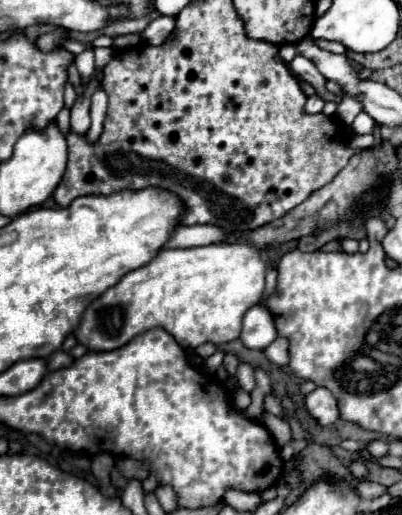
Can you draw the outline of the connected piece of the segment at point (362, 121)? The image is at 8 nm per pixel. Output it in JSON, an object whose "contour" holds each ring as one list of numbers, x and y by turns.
{"contour":[[360,112,356,116,356,120,352,122,356,134,372,134,372,128,374,128,374,120,366,114,366,112]]}

